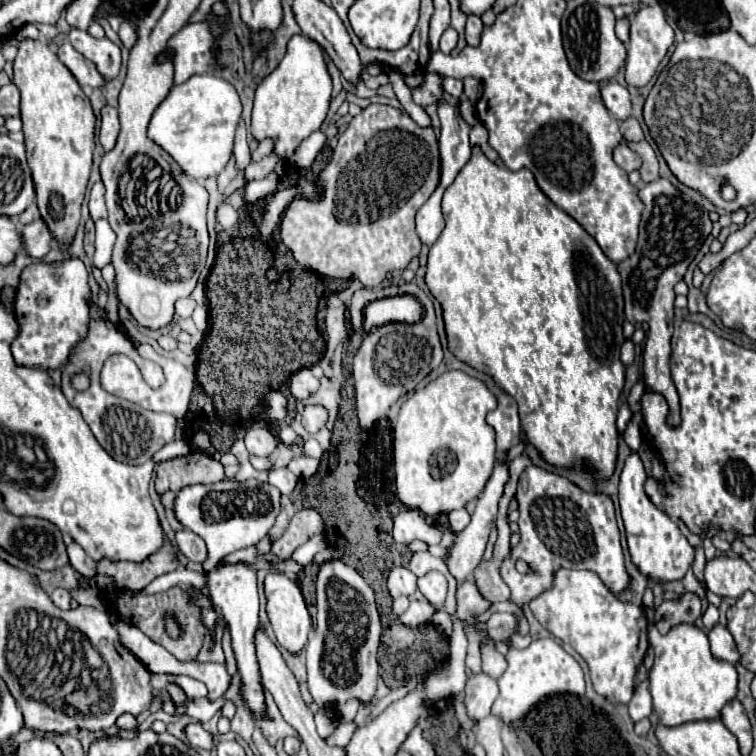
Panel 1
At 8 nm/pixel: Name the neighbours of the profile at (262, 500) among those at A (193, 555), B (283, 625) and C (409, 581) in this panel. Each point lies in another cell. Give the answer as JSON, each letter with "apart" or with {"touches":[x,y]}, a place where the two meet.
{"A":{"touches":[201,539]},"B":"apart","C":"apart"}

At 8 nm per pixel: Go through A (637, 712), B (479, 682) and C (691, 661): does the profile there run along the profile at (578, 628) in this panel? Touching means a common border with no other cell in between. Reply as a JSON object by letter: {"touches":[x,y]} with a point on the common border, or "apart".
{"A":{"touches":[632,696]},"B":"apart","C":{"touches":[647,636]}}

